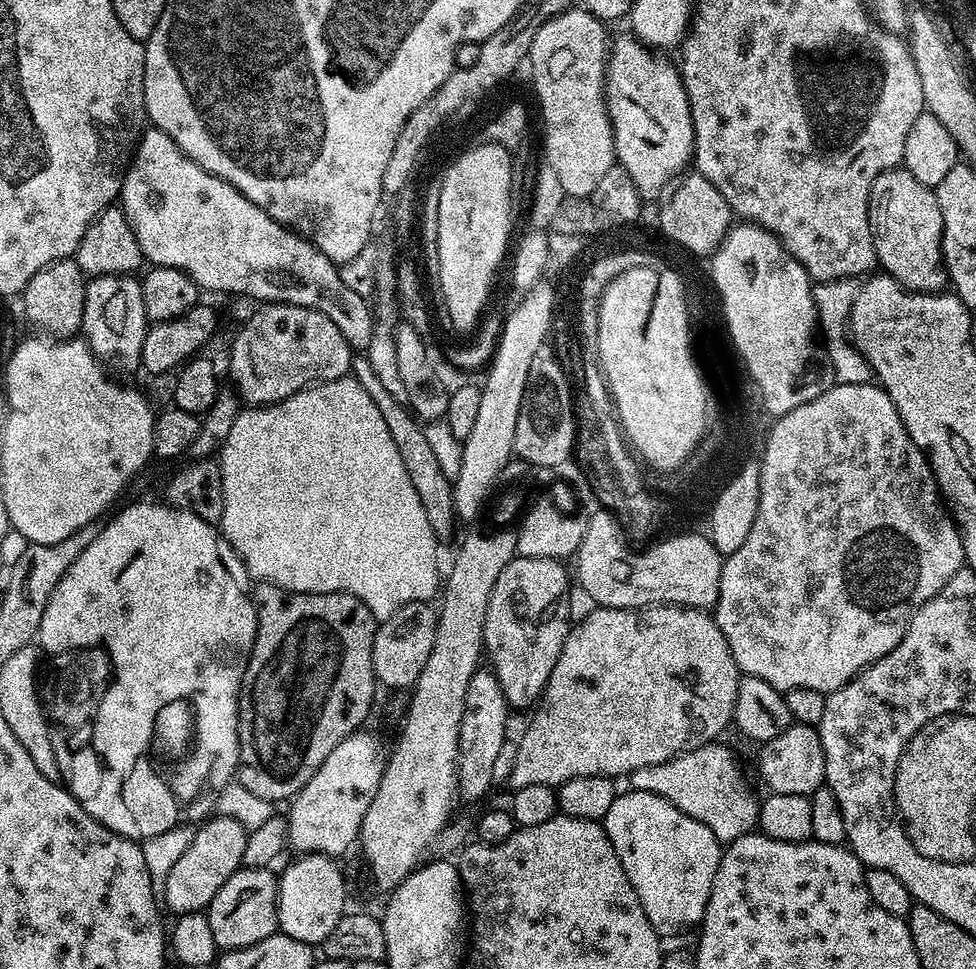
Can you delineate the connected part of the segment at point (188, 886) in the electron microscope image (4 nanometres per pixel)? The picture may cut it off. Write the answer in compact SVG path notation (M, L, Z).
M213 815L213 820L208 820L204 825L197 827L193 834L193 841L190 846L182 852L178 862L171 867L170 872L162 885L162 900L168 903L168 908L172 914L183 914L185 912L204 912L209 902L222 890L226 878L230 878L243 865L243 854L246 849L246 842L249 829L244 828L242 822L235 821L234 818Z

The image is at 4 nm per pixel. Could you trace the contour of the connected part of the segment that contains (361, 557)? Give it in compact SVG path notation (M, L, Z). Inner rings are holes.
M327 380L325 384L301 388L279 404L245 407L236 415L234 426L230 426L230 434L218 452L218 463L224 491L224 509L218 517L218 528L227 547L229 544L240 555L253 581L276 584L288 592L348 592L357 596L377 621L390 618L394 610L410 602L431 601L431 596L435 597L441 591L442 572L436 569L438 541L430 530L430 522L426 522L426 510L422 510L418 490L414 490L414 482L410 482L410 474L406 474L406 466L402 466L398 446L394 446L394 438L390 438L390 430L386 430L386 422L382 422L382 414L378 414L374 398L370 398L356 380Z

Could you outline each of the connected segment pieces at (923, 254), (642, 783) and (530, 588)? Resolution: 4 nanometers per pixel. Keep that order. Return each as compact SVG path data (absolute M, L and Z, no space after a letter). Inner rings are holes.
M903 166L886 170L872 180L868 199L868 221L876 251L876 263L887 275L893 276L900 287L907 288L909 292L940 294L945 291L948 271L944 269L942 254L942 210L938 210L938 198L933 189L918 182L918 178L914 178L914 174L910 174L910 170Z
M720 742L692 748L666 763L639 767L629 773L628 782L633 790L648 791L664 797L683 814L708 826L721 842L747 836L757 827L760 819L760 800L748 790L735 756Z
M517 556L498 574L498 582L494 582L490 606L486 606L484 652L502 686L502 694L506 694L509 709L531 709L539 701L558 662L558 654L562 654L570 627L570 572L564 567L554 558Z

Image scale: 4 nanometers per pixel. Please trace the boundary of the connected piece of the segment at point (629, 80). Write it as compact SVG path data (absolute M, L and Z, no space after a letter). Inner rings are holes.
M625 34L611 41L608 66L604 69L604 105L612 127L616 164L624 168L645 201L654 199L660 191L663 193L689 167L694 156L694 130L684 81L680 78L677 65L667 64L660 56L663 55L641 44L635 36Z

